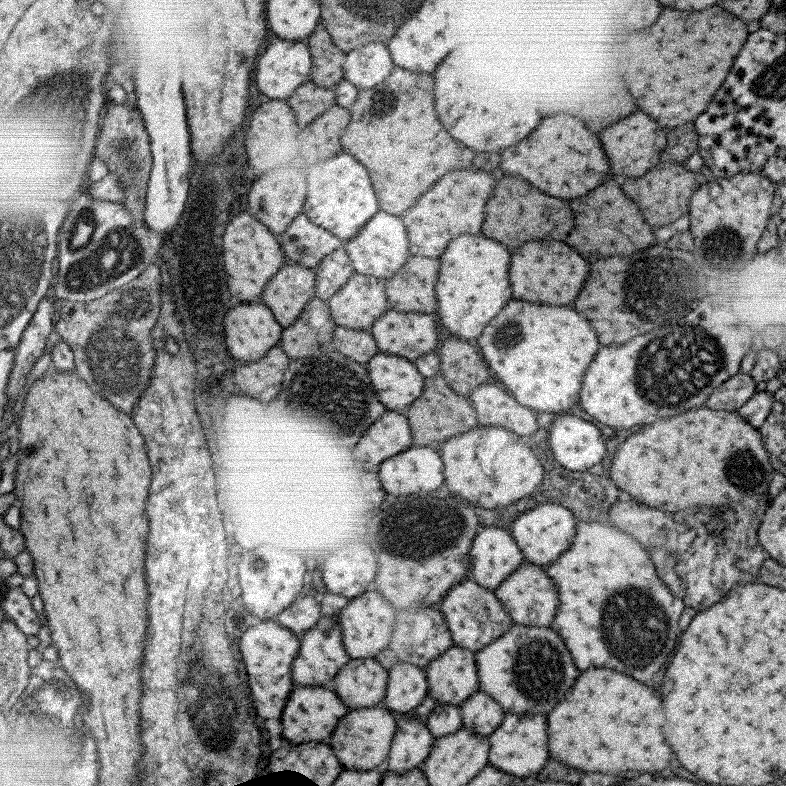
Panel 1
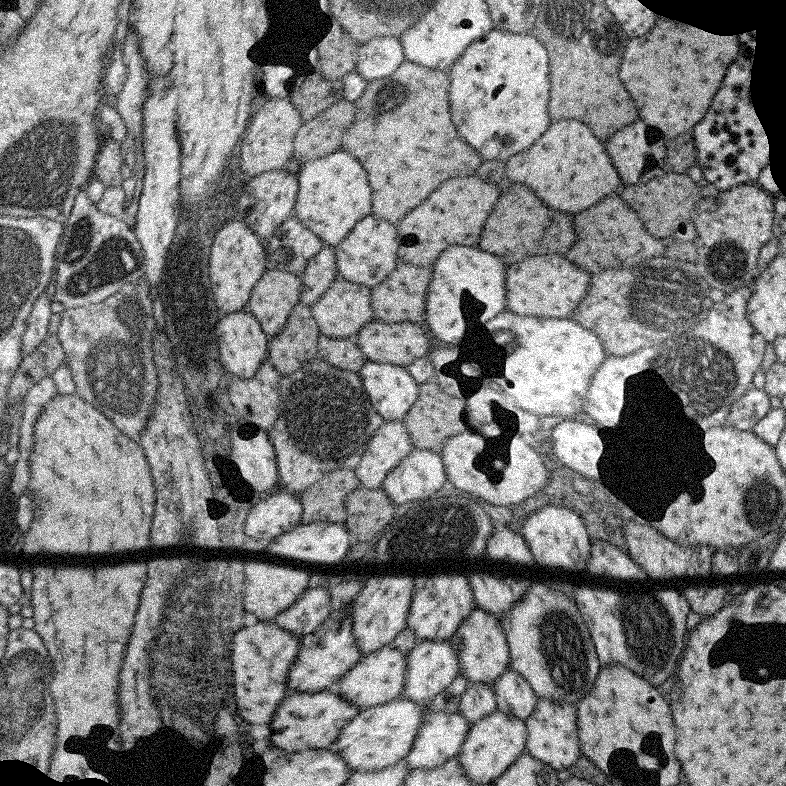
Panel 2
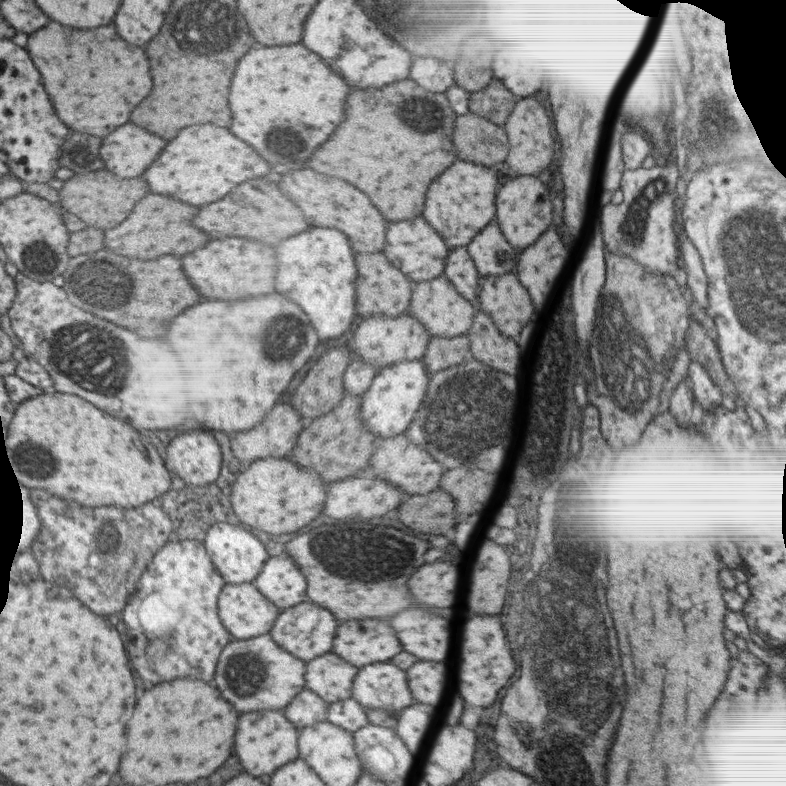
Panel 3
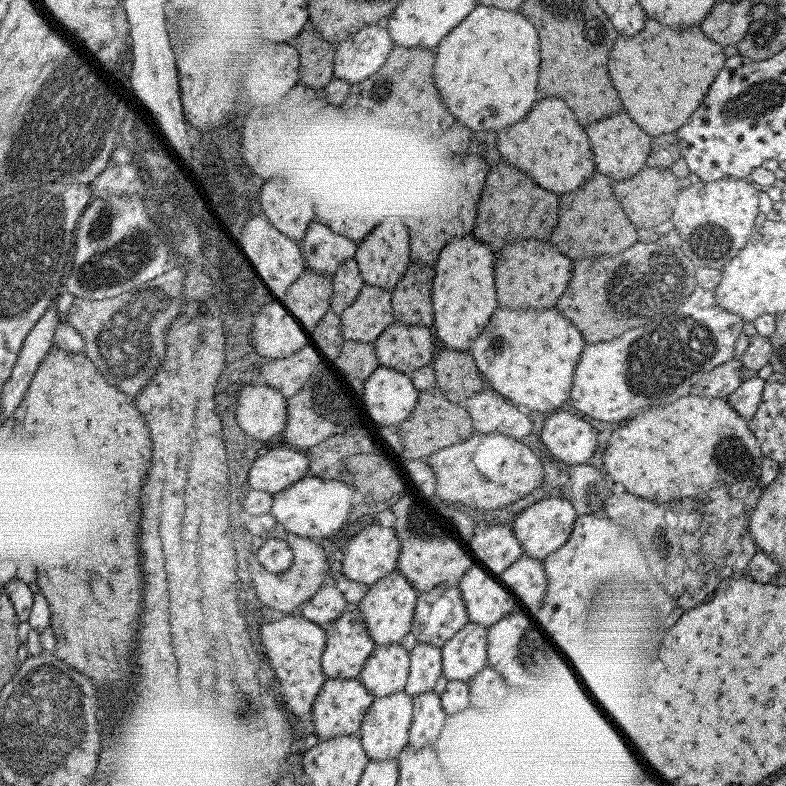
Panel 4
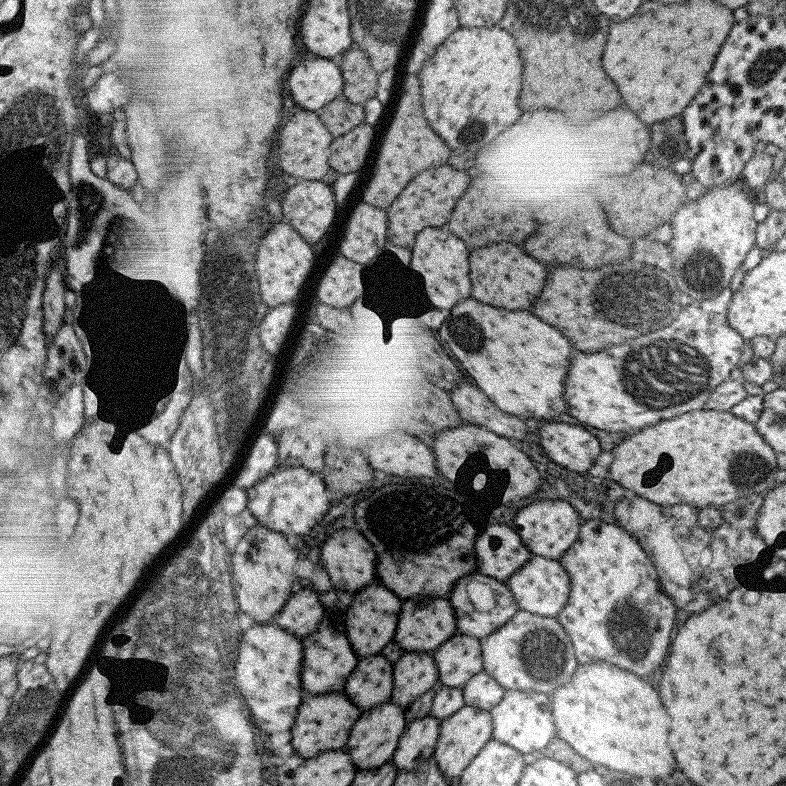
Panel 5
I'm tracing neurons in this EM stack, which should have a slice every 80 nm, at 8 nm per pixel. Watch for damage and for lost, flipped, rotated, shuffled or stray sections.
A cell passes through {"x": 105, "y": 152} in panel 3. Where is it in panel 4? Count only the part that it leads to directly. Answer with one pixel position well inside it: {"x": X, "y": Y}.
{"x": 620, "y": 146}

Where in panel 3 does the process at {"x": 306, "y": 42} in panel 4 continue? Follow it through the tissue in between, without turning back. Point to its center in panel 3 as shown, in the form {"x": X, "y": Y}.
{"x": 473, "y": 70}

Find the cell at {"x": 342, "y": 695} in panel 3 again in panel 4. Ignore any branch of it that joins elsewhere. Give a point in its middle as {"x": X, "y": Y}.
{"x": 463, "y": 655}

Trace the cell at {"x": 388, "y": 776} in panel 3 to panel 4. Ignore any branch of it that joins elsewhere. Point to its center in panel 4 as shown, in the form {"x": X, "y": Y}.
{"x": 427, "y": 720}

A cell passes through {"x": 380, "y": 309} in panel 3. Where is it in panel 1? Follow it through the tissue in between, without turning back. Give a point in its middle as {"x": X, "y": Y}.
{"x": 411, "y": 289}

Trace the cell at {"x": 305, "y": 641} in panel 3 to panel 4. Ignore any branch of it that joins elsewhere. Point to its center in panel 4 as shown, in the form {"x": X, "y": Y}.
{"x": 490, "y": 594}

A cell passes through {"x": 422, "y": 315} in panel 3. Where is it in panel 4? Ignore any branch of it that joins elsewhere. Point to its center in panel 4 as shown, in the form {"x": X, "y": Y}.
{"x": 371, "y": 312}

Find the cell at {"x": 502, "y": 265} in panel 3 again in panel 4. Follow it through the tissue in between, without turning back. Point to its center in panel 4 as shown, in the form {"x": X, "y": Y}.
{"x": 323, "y": 251}

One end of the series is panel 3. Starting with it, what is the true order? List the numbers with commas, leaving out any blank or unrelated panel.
3, 5, 2, 1, 4

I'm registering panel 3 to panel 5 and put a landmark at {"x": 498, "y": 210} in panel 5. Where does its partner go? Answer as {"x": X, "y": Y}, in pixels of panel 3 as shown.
{"x": 246, "y": 207}

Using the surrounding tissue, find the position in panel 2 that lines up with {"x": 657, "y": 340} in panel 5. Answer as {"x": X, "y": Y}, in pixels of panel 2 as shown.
{"x": 688, "y": 342}

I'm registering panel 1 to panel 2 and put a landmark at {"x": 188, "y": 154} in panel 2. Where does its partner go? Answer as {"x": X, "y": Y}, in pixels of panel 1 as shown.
{"x": 193, "y": 139}

